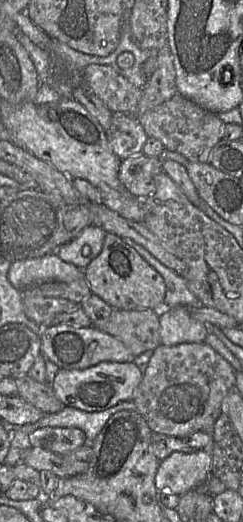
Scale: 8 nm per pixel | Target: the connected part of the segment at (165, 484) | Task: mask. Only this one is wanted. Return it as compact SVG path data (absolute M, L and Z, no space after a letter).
M208 451L173 452L160 462L155 475L159 492L172 492L178 496L199 488L211 476L212 457Z

